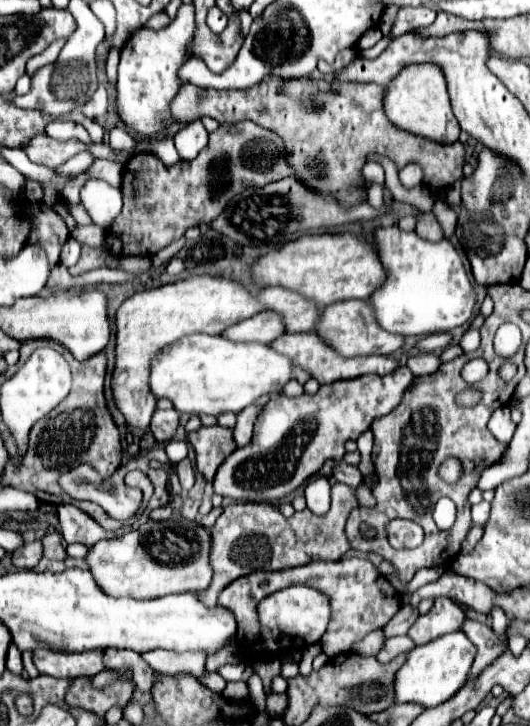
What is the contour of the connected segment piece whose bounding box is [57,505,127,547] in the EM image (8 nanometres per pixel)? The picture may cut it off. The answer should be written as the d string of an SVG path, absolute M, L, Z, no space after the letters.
M59 505L57 513L59 513L59 523L61 523L61 533L67 543L83 543L91 547L101 539L113 539L127 533L127 529L107 533L87 513L79 511L75 505Z

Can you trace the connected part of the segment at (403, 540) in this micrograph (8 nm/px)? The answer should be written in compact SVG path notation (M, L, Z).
M393 519L385 529L387 539L395 549L413 549L423 543L423 529L415 521Z

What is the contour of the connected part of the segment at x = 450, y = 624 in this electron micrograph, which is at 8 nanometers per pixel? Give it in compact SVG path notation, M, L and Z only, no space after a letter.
M439 597L439 599L435 599L435 605L431 607L431 611L421 615L411 625L407 635L411 637L411 641L415 645L425 645L447 633L461 631L463 619L467 619L467 615L455 601L451 601L447 597Z

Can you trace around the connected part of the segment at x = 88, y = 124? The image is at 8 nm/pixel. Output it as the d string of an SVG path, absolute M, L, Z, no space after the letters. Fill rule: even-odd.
M79 117L79 121L81 121L81 123L85 125L85 129L89 131L91 141L93 141L93 143L101 143L101 139L103 139L103 129L101 129L101 125L99 125L97 121L87 119L87 117Z

